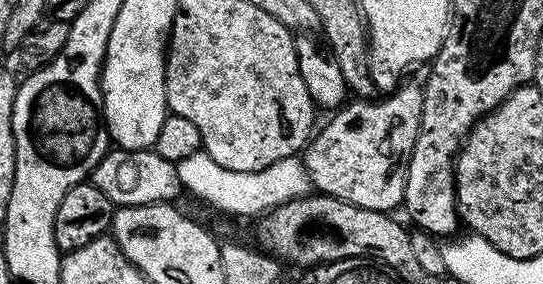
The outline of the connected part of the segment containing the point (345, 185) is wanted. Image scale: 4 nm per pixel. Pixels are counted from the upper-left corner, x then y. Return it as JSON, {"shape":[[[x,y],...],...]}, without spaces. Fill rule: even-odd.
{"shape":[[[395,99],[352,100],[312,136],[301,160],[318,192],[369,211],[391,213],[402,206],[409,159],[421,127],[421,108],[391,100]]]}

